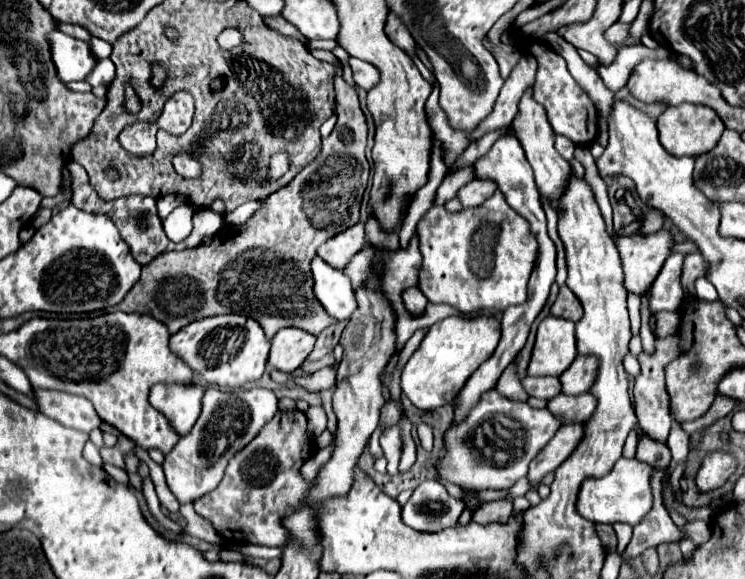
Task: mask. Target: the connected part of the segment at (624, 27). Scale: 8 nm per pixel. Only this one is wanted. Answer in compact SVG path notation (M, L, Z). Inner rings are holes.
M616 22L608 32L606 32L606 40L610 40L612 44L618 44L622 46L622 40L628 36L630 32L630 24L624 24L624 22Z

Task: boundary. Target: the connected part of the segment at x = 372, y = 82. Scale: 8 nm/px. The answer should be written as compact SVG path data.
M350 58L348 62L350 62L350 68L354 72L354 80L356 80L356 84L360 88L370 90L370 88L374 88L378 84L380 72L378 72L376 66L372 66L370 62L364 62L360 58Z

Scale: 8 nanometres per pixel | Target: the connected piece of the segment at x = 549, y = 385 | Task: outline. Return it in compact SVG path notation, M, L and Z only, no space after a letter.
M526 376L522 384L530 396L544 398L544 400L552 400L562 390L562 384L556 376Z

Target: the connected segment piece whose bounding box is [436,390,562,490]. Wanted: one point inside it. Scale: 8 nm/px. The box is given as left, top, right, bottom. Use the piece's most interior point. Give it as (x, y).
(472, 458)

